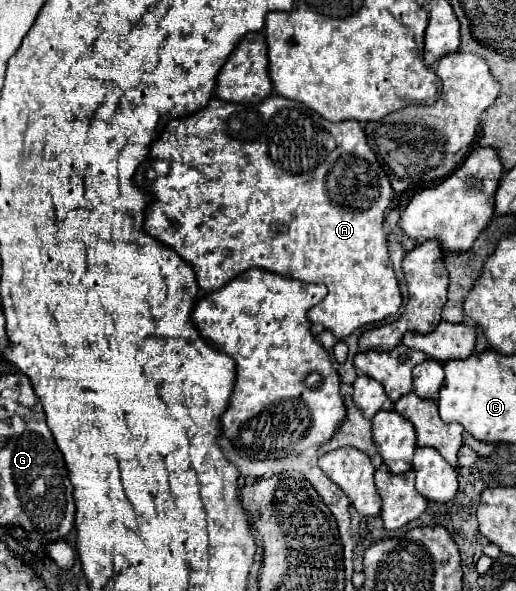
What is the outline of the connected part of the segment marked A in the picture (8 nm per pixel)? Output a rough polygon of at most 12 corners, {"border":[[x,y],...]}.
{"border":[[273,94],[171,120],[145,232],[215,292],[329,292],[347,338],[401,306],[389,178],[359,122]]}

